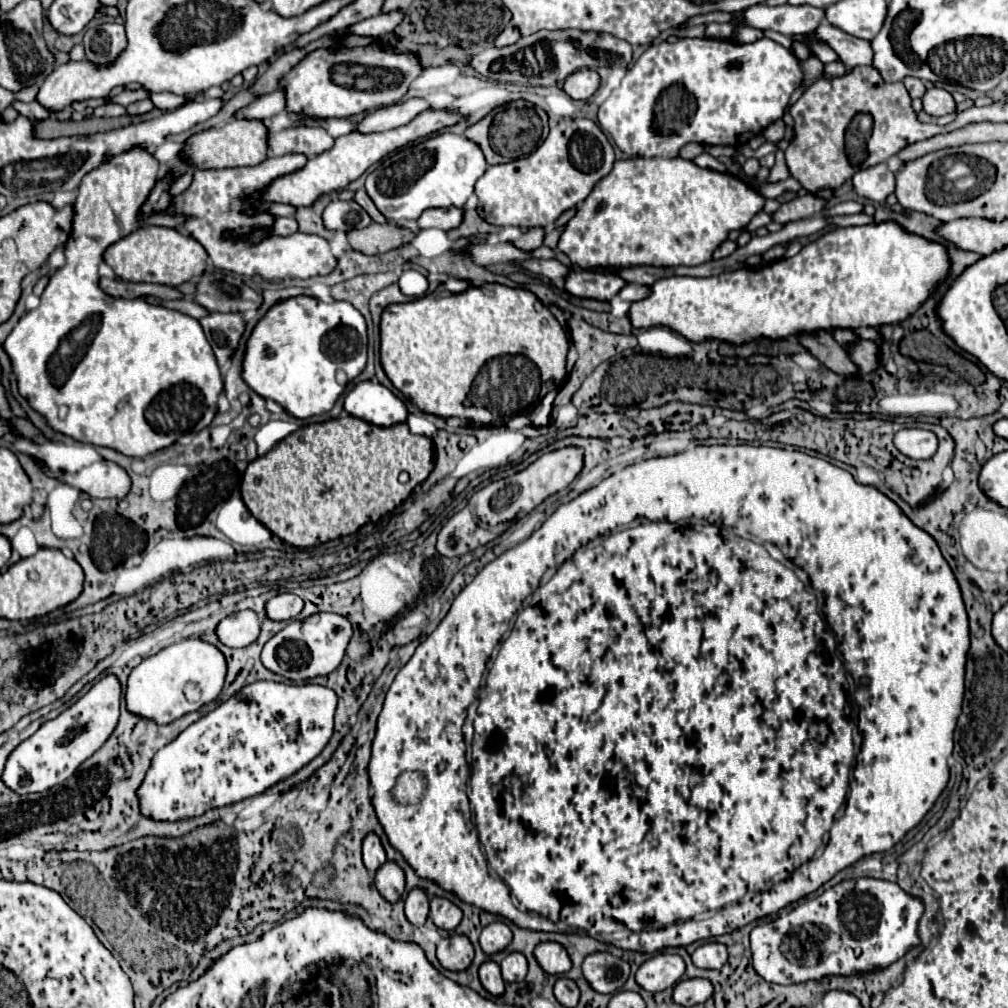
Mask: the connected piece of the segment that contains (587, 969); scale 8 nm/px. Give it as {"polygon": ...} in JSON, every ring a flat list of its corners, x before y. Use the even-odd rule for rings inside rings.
{"polygon":[[597,952,585,958,583,976,595,992,613,994,629,978,629,964,607,952]]}

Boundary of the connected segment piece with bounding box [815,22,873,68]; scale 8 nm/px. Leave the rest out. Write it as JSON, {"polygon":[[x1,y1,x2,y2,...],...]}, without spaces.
{"polygon":[[823,22,817,30,815,30,817,38,827,42,843,60,845,66,853,68,853,66,869,66,871,64,871,42,863,40,863,38,855,38,843,30,839,30,837,26,831,26,829,22]]}

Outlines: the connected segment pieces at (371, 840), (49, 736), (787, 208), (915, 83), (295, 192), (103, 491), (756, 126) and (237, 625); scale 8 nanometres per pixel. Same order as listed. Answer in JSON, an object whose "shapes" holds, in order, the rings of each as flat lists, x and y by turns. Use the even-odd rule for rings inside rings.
{"shapes":[[[371,832,365,840,363,840,363,864,365,868,375,874,379,870,379,866,383,866,383,862,387,862,385,858,385,850,379,842,379,838]],[[105,676,91,686,73,706,61,712,55,720,41,724,41,728,23,740,7,758,1,780,15,794,45,792,63,784,91,754,95,754,103,742,111,736,119,720,121,686,115,676],[73,732,73,736,69,736]],[[811,194,797,196,789,202,783,202,781,208,771,214,771,220,779,222,779,224,787,224,787,222,801,220,805,216,811,216,811,214,819,214,823,208,825,208,825,200,821,200,821,198,815,198]],[[909,76,909,78,903,80,903,84,905,84,905,88,907,88,907,92,909,92,911,98,921,98,925,94,925,90,927,90,925,84,919,78,911,78]],[[425,110,421,112,417,118,413,118,409,124,399,126,395,130,387,130,387,132,373,132,373,134,361,134,361,132,351,132,347,136,341,136,335,140,335,146,315,158,309,158,309,162,305,164,305,168,281,176,277,180,273,180,273,184,263,192,263,200,267,202,285,202,291,204,295,208,301,206,309,206,313,204,321,194,331,194,337,190,343,190,349,182,357,180,371,164,379,162,383,156,387,156,393,150,399,150,419,138,425,138,433,132,439,132,447,126,453,126,457,122,463,122,467,116,459,114,459,112,447,112,447,110]],[[101,460,75,474,63,472,63,482,89,494,91,498,125,498,131,490,129,474,115,462]],[[681,38,675,44,661,42,643,52,633,68,627,70,621,86,615,88,601,104,599,126,609,132,613,142,629,156,677,158,679,150,689,142,739,146,741,142,747,144,753,136,761,134,769,124,785,114,785,106,801,80,803,70,799,60,771,38,759,38,751,44,739,44,733,38]],[[253,610,235,612,227,618,223,618,215,628,219,642,225,646,231,646,231,648,249,646,251,642,257,640,259,632,261,632,259,616]]]}

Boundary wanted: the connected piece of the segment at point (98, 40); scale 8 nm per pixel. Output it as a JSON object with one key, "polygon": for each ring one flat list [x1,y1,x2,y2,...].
{"polygon":[[99,24,95,30,87,30,83,38,85,46,85,60,89,60,95,66,111,66,115,58,123,52,123,46,127,46,125,28,121,24]]}

